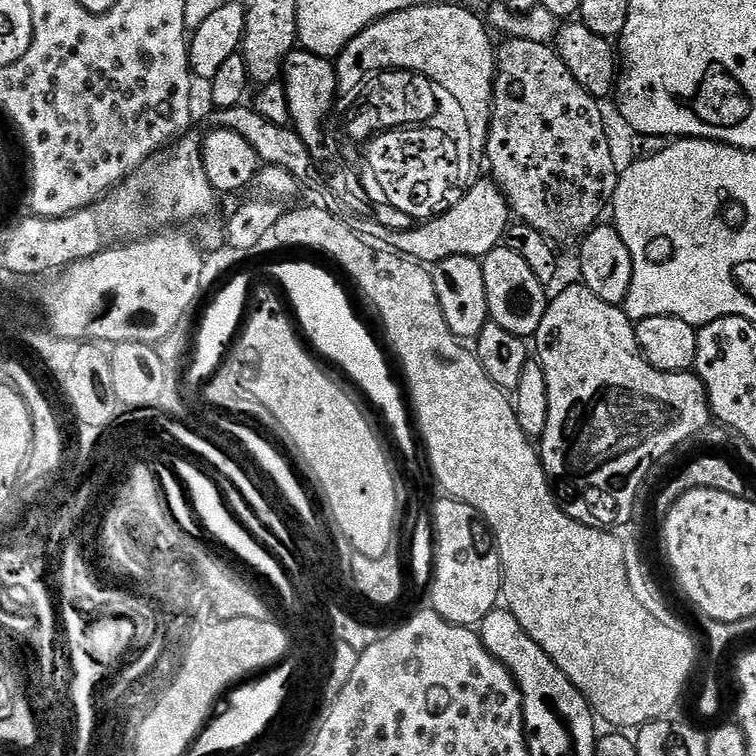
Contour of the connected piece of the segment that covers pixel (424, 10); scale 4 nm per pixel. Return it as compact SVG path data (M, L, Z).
M436 2L384 16L362 30L362 34L353 38L335 57L336 87L341 93L359 89L365 78L389 69L420 73L448 90L452 99L462 106L469 123L472 151L483 153L488 146L488 127L492 121L496 48L488 37L485 21L481 17L480 20L468 8Z

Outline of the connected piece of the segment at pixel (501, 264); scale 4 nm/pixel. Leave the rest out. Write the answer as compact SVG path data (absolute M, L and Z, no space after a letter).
M501 246L490 250L490 254L483 256L482 263L491 323L502 326L502 330L510 330L510 334L521 338L535 337L548 309L549 296L545 292L545 285L534 278L534 270L526 266L520 255L514 254L514 250L509 248Z

